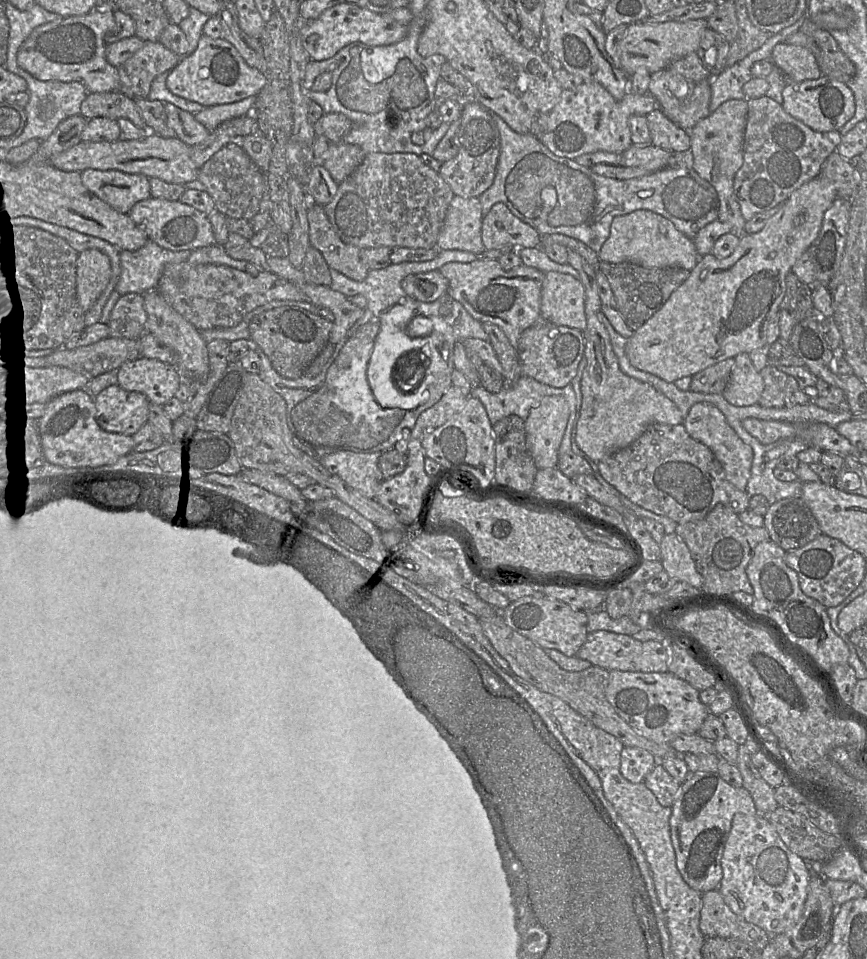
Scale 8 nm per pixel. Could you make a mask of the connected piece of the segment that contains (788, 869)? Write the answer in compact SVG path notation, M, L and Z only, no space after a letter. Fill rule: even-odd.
M764 815L733 816L720 864L722 879L717 890L734 914L762 928L770 937L797 923L811 877L809 862L787 848Z

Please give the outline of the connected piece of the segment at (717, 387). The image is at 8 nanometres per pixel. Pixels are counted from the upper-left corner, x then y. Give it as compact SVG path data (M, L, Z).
M729 358L693 375L690 391L704 394L722 394L734 363L734 358Z

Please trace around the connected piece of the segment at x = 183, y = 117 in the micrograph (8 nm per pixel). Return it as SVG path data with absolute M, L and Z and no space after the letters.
M162 102L166 110L168 125L175 132L175 138L189 147L204 141L211 131L198 122L194 114L184 111L169 102Z

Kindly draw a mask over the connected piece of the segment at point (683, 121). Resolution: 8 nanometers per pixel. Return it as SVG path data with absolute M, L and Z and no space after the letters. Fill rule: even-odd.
M710 79L695 83L690 98L675 110L662 110L665 116L686 131L690 131L698 121L710 114Z

